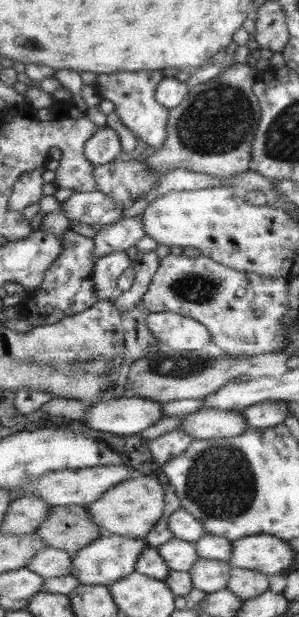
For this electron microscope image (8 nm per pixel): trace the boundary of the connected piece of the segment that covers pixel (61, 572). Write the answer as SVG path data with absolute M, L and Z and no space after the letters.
M47 546L28 563L28 568L48 580L52 577L70 575L72 565L74 565L73 553Z

